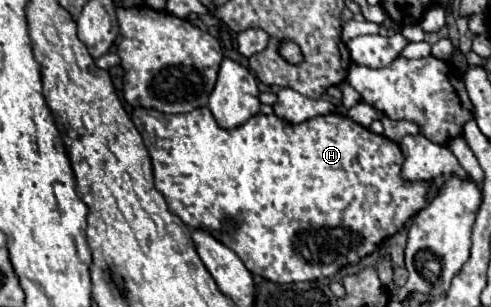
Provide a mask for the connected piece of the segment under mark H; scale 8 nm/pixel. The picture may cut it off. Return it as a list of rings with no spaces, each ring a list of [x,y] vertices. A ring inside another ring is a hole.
[[[136,108],[132,112],[132,122],[138,128],[138,132],[142,134],[144,144],[146,144],[146,148],[150,152],[152,166],[156,170],[156,188],[166,198],[168,208],[176,216],[180,216],[182,222],[188,228],[206,230],[218,242],[222,242],[230,250],[234,250],[240,256],[240,260],[244,262],[244,266],[252,274],[268,278],[272,282],[288,284],[288,282],[306,282],[306,280],[332,278],[334,274],[338,274],[340,268],[344,268],[348,264],[358,264],[364,256],[368,256],[374,250],[378,250],[384,238],[400,232],[404,228],[404,224],[414,214],[418,214],[422,208],[426,208],[426,204],[430,204],[430,200],[426,196],[428,188],[430,188],[430,180],[408,182],[408,180],[402,178],[400,170],[402,170],[402,164],[404,164],[404,152],[400,150],[400,146],[396,142],[388,140],[386,136],[370,132],[368,128],[356,124],[354,120],[350,120],[348,116],[342,116],[342,114],[316,116],[316,118],[304,120],[300,124],[286,122],[286,120],[278,118],[276,114],[268,114],[268,116],[266,114],[256,114],[248,122],[244,122],[242,126],[226,130],[226,128],[220,128],[216,124],[216,120],[214,120],[214,116],[212,116],[212,112],[208,108],[196,108],[194,112],[188,112],[188,114],[162,114],[162,112],[148,110],[148,108]]]

